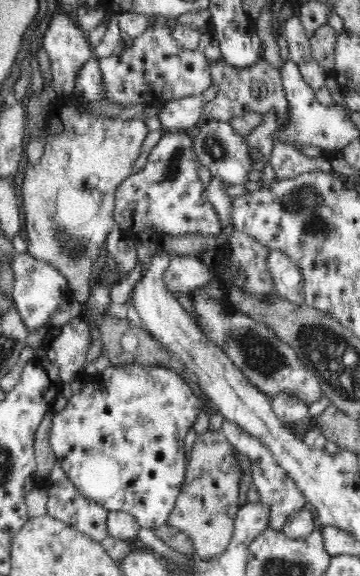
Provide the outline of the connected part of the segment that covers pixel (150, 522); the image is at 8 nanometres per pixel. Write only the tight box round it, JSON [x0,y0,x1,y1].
[50,361,203,529]

